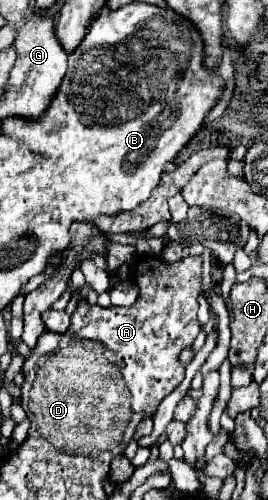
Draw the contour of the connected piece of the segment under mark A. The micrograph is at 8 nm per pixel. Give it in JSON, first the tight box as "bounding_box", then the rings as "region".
{"bounding_box":[68,257,200,447],"region":[[[138,257],[136,259],[136,275],[134,281],[140,289],[140,297],[132,307],[100,307],[100,305],[88,305],[82,301],[78,309],[72,313],[70,329],[68,329],[68,339],[82,339],[82,341],[94,341],[104,347],[104,355],[108,359],[108,353],[116,355],[120,359],[120,373],[124,375],[124,385],[130,391],[130,409],[132,409],[132,419],[128,421],[128,427],[124,429],[124,437],[116,439],[112,447],[126,447],[128,439],[132,439],[136,425],[144,417],[152,417],[160,401],[172,393],[184,379],[184,365],[178,363],[178,353],[192,345],[196,335],[200,333],[200,323],[196,317],[198,303],[196,295],[200,293],[200,257],[186,257],[174,265],[168,265],[160,261],[158,257]]]}

